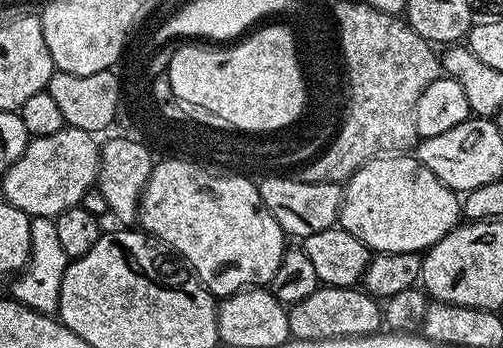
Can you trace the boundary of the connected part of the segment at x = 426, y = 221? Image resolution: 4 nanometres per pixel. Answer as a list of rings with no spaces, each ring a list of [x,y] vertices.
[[[410,153],[402,154],[385,154],[380,157],[369,160],[361,168],[357,168],[357,172],[353,172],[353,176],[347,179],[343,186],[343,199],[341,200],[341,208],[339,209],[338,225],[346,228],[351,234],[357,236],[357,240],[367,243],[367,249],[375,252],[390,252],[392,250],[408,250],[414,254],[427,251],[431,247],[432,242],[441,240],[443,234],[448,234],[452,226],[458,226],[461,221],[461,198],[458,193],[452,192],[448,186],[443,186],[441,180],[437,180],[433,176],[433,172],[429,172],[425,168],[425,164],[421,164],[419,159]]]

